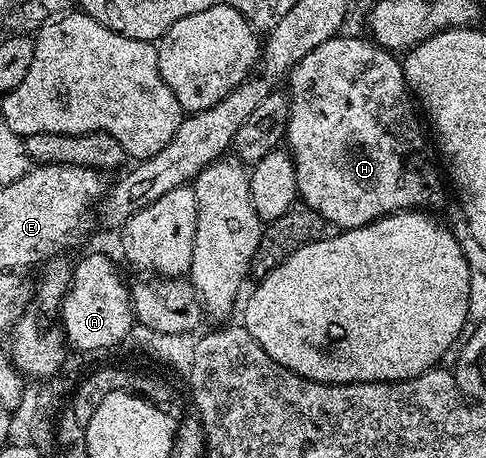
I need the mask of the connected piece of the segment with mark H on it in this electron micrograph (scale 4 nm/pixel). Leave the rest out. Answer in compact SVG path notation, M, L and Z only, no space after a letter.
M345 37L319 44L288 72L289 117L283 142L297 172L300 201L319 212L330 227L354 230L389 214L425 208L437 194L437 170L425 155L425 134L417 123L414 99L398 55L368 37Z

